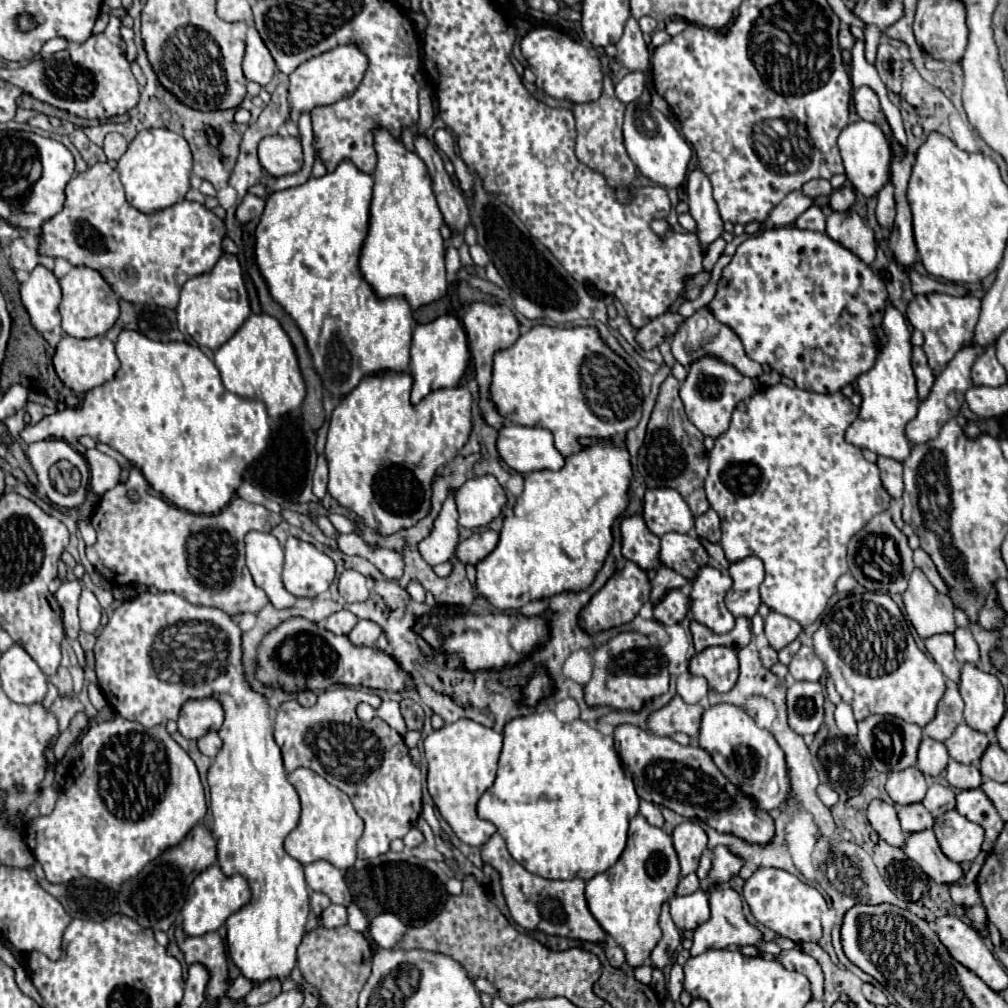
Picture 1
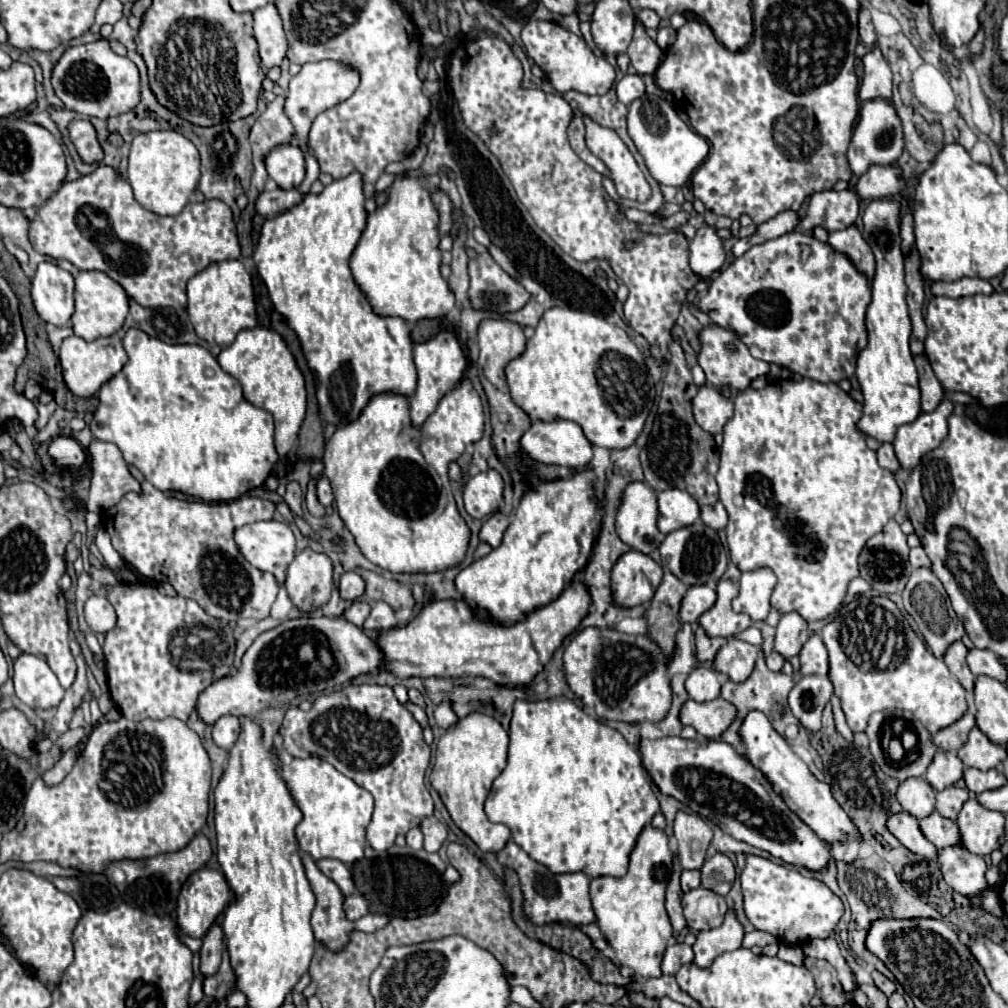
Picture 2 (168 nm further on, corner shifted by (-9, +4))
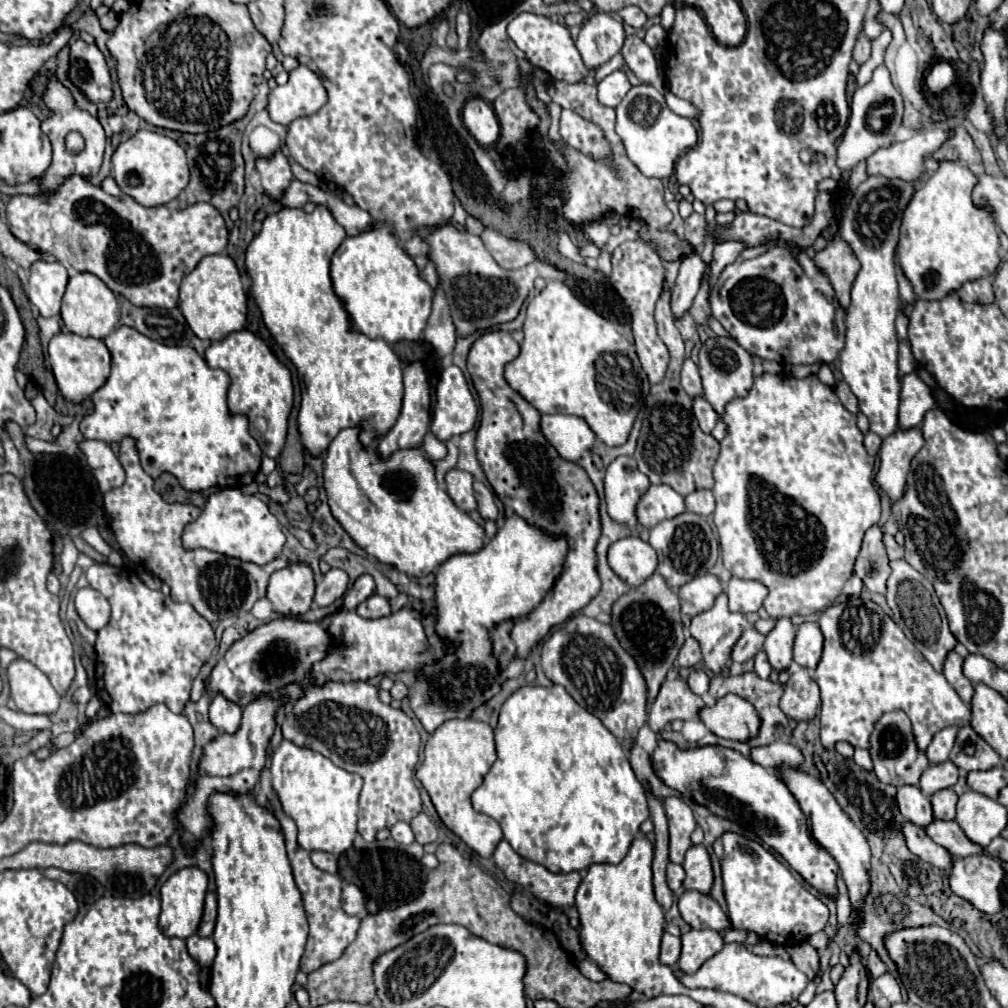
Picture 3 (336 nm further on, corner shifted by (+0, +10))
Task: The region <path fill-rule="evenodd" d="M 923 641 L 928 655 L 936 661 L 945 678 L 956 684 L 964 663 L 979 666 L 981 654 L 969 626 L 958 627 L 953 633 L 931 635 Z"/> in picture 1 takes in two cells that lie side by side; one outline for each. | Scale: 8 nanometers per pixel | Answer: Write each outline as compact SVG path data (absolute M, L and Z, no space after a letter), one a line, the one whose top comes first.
M958 627L953 632L955 640L955 657L961 664L972 663L979 666L981 654L979 647L973 639L972 630L968 627Z
M953 633L931 635L923 640L928 655L936 661L937 666L944 672L945 678L959 683L961 667L955 657L955 640Z

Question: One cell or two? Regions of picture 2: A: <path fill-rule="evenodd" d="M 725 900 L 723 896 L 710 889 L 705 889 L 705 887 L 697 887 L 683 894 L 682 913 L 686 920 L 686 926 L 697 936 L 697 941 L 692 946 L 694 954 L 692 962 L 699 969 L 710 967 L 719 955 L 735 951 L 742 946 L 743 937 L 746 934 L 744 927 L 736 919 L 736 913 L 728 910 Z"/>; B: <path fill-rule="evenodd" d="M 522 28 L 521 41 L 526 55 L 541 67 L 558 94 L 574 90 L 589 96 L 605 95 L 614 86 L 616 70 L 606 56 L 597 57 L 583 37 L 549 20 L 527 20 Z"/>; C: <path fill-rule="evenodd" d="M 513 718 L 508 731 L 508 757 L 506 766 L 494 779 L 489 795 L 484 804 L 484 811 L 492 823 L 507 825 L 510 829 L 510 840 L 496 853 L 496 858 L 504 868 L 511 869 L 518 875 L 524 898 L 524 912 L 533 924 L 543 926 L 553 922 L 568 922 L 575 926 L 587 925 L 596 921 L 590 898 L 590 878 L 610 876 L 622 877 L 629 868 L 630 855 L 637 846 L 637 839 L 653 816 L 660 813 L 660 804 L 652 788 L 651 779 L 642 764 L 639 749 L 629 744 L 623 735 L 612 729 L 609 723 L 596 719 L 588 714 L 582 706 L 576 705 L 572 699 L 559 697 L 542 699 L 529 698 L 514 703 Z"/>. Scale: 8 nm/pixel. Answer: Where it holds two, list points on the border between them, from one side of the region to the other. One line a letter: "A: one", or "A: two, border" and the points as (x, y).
A: two, border (728, 910), (718, 926), (700, 930), (696, 933)
B: one
C: two, border (510, 840), (514, 840), (532, 858), (544, 864), (553, 872), (582, 871), (589, 878)

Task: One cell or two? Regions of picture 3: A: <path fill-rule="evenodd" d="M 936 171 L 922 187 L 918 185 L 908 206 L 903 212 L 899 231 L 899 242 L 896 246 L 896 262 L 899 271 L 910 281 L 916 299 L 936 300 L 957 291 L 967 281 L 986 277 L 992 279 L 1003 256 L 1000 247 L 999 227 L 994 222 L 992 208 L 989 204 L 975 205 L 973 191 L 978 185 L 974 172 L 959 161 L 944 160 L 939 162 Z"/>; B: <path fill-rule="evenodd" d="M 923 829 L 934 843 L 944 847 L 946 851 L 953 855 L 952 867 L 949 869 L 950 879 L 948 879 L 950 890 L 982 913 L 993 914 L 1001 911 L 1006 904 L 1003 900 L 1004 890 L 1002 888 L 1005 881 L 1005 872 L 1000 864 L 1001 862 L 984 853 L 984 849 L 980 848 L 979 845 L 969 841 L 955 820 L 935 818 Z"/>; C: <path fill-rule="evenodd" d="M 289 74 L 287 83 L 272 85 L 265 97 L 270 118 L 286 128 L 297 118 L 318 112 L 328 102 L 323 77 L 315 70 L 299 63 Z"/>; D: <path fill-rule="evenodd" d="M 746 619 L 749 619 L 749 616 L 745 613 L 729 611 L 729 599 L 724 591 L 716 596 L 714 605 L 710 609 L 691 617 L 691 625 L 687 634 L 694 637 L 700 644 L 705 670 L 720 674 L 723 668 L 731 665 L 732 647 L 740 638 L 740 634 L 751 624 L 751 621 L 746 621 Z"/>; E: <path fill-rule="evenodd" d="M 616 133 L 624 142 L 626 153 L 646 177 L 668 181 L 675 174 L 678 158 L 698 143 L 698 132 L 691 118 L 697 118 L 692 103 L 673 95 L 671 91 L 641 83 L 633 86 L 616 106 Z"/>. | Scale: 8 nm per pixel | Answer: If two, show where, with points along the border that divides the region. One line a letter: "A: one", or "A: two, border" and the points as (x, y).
A: one
B: two, border (983, 853), (968, 855), (953, 856)
C: one
D: one
E: two, border (663, 91), (662, 95), (667, 105), (677, 114), (686, 115), (690, 118)

